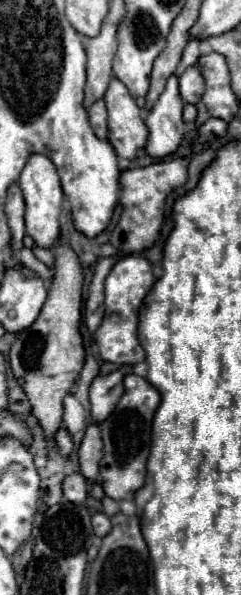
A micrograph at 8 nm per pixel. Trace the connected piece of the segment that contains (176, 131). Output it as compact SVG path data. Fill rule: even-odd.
M170 76L156 106L152 106L146 116L146 126L150 130L146 154L164 158L176 152L186 134L182 122L182 108L184 102L178 92L178 78Z

